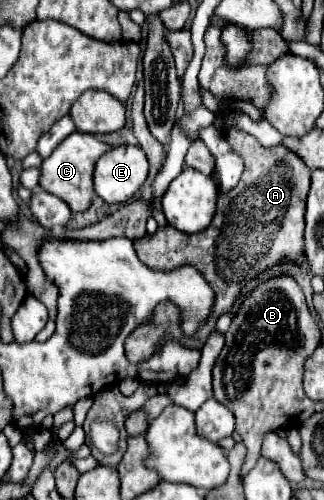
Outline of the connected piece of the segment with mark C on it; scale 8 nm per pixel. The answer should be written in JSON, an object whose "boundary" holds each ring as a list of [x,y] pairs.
{"boundary":[[[72,132],[66,140],[62,140],[62,144],[42,162],[42,176],[40,176],[40,186],[62,198],[72,212],[84,212],[90,208],[92,204],[92,196],[94,196],[94,166],[98,162],[98,158],[102,154],[106,154],[112,146],[108,146],[106,142],[98,140],[96,136],[90,134],[82,134],[82,132]]]}

